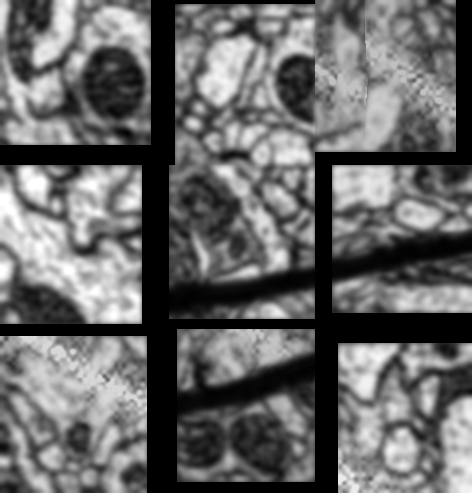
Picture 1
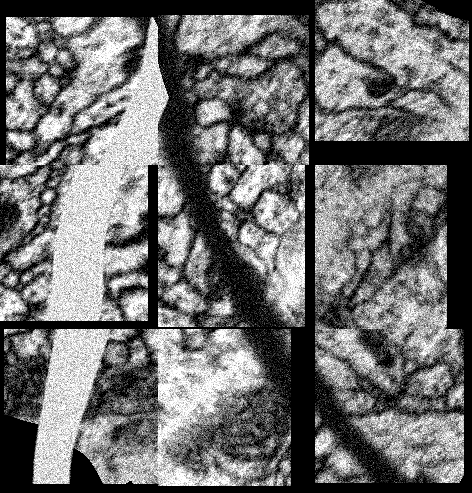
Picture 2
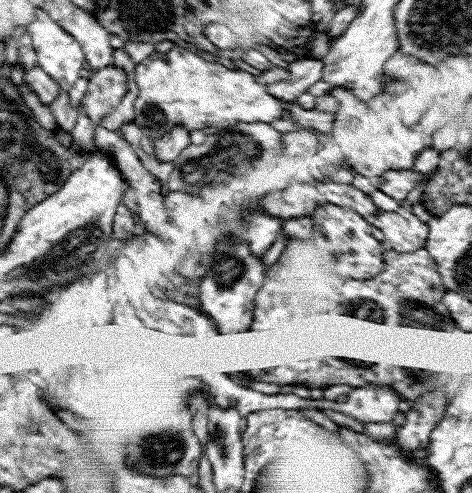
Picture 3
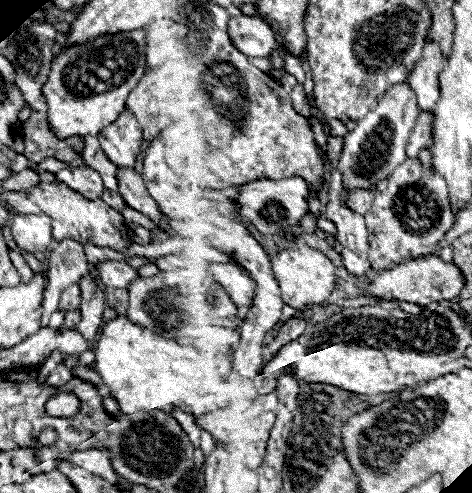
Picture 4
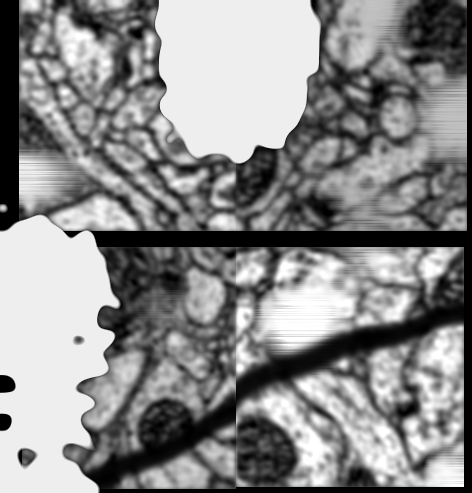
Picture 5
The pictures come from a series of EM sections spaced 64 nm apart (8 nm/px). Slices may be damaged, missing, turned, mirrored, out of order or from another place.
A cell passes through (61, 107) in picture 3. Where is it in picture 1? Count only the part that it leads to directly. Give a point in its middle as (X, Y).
(70, 483)

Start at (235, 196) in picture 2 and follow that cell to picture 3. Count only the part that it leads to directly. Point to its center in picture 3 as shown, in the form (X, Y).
(403, 232)

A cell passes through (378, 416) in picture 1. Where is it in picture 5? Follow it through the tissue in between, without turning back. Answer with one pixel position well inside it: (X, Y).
(388, 67)

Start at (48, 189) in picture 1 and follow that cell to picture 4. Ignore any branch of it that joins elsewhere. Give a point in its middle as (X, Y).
(251, 36)

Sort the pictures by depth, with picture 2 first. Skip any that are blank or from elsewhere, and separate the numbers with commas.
2, 3, 4, 5, 1

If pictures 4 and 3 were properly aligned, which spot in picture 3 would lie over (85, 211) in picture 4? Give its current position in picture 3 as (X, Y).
(383, 156)

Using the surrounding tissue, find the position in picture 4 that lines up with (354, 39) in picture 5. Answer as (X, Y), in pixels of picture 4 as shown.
(5, 320)

